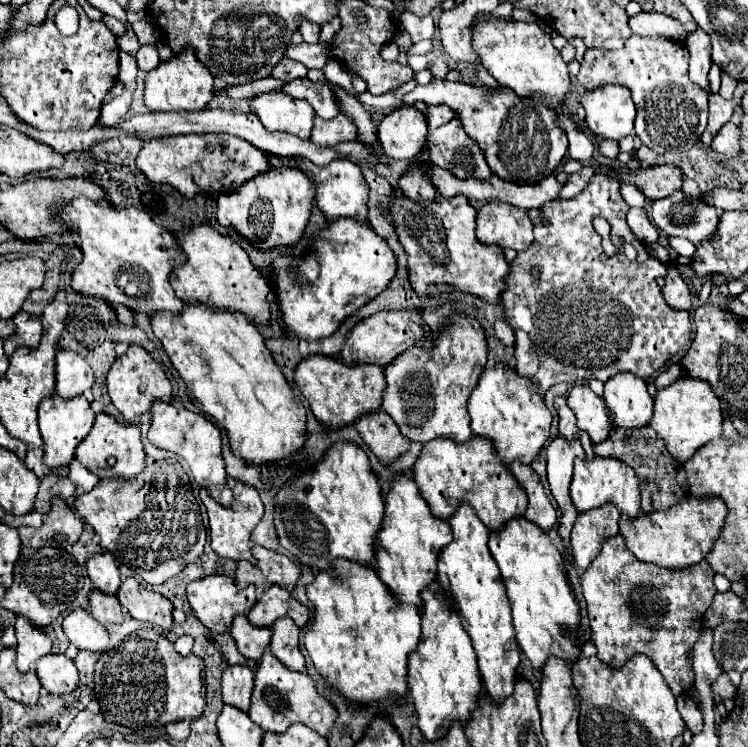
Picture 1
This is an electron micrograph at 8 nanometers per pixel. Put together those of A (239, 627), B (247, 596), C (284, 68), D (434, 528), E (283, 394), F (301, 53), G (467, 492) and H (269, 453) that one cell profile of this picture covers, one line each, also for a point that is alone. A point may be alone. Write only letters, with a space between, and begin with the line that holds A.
A
B
C
D
E H
F
G

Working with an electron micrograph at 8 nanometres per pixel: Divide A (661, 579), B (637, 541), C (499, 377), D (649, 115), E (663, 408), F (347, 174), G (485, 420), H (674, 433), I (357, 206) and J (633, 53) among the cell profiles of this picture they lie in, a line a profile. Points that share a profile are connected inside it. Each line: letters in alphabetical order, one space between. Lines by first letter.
A
B
C G
D J
E H
F I

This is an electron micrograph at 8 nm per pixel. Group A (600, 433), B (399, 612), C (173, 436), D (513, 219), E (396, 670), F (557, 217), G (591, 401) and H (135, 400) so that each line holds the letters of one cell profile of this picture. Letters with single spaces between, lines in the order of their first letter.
A G
B E
C
D
F
H

